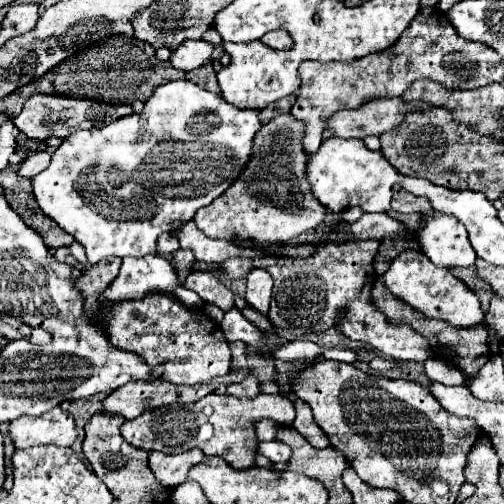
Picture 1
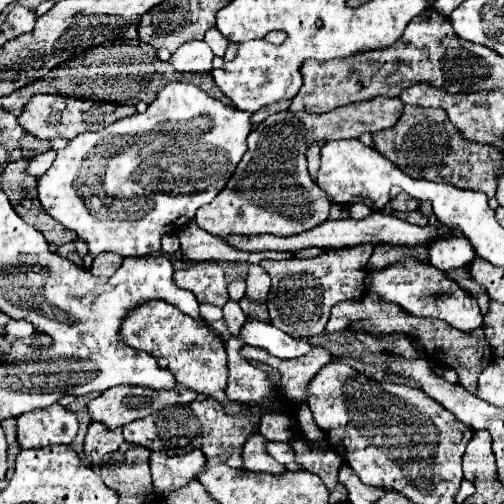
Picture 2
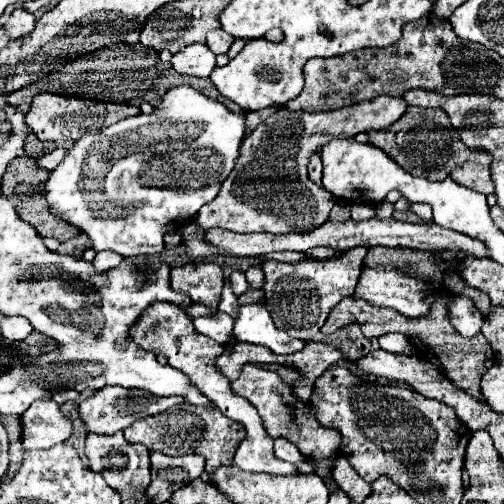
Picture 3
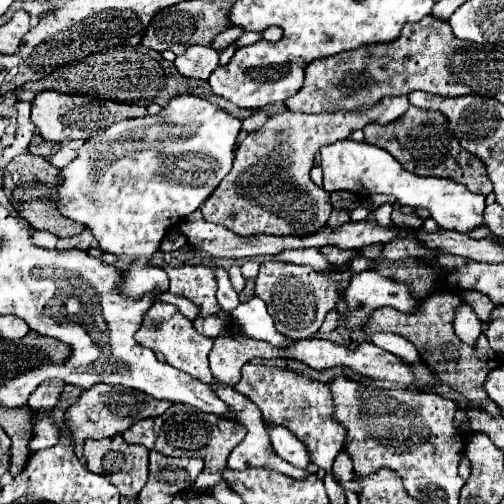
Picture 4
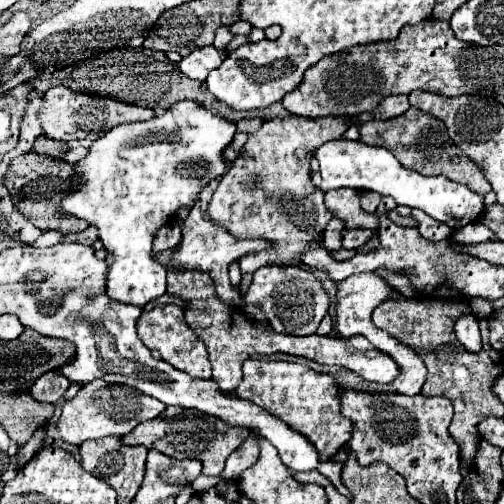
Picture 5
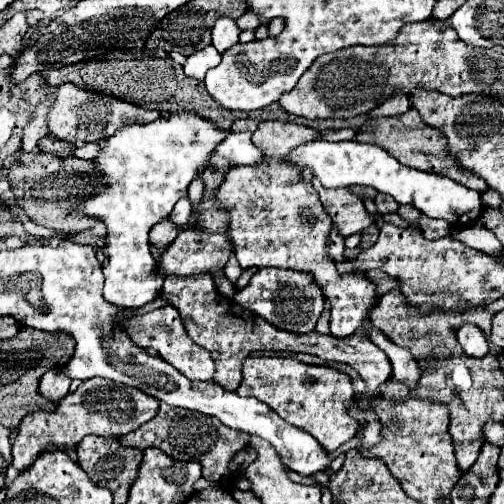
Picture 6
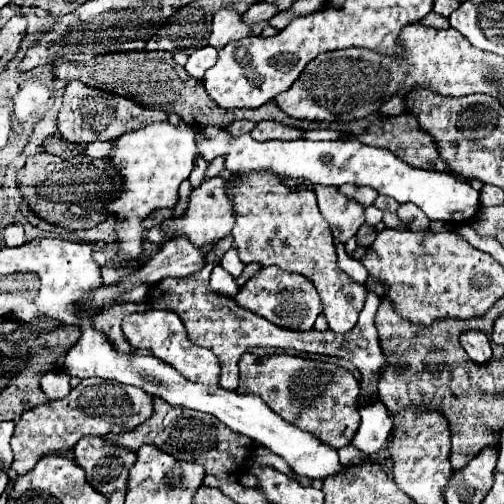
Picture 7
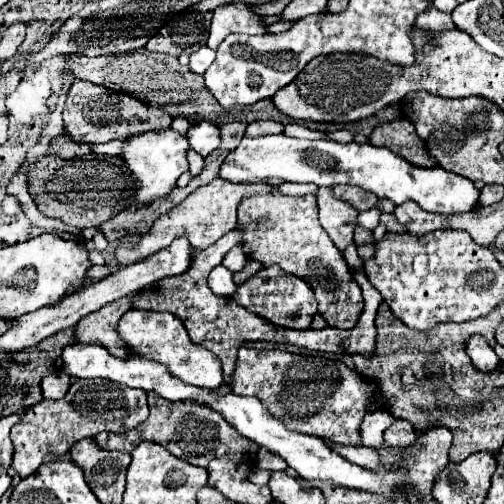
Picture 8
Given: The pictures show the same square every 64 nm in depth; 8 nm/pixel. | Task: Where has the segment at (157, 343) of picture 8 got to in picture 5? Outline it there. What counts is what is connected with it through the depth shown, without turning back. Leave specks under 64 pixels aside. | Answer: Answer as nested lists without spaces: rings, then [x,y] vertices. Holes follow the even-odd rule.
[[[174,304],[166,306],[156,306],[150,312],[142,312],[138,320],[138,338],[150,348],[158,350],[162,354],[162,360],[172,364],[176,370],[182,370],[194,378],[208,380],[210,378],[210,360],[208,360],[208,350],[206,344],[192,332],[192,328],[184,320],[184,310]]]

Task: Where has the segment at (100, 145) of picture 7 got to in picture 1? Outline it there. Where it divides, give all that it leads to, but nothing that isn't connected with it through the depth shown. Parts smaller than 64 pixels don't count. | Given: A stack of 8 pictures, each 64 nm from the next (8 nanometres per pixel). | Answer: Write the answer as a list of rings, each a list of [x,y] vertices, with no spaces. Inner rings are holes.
[[[34,152],[28,154],[22,164],[18,166],[18,174],[24,178],[34,178],[36,174],[40,174],[46,166],[50,164],[50,154],[48,152]]]

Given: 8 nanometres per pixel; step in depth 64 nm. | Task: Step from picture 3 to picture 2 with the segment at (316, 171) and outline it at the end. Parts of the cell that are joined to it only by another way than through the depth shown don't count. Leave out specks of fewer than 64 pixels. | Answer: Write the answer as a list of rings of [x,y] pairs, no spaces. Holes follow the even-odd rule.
[[[312,142],[308,148],[306,148],[306,158],[308,158],[308,170],[310,170],[310,176],[316,178],[316,168],[318,168],[318,158],[320,158],[320,146],[318,142]]]

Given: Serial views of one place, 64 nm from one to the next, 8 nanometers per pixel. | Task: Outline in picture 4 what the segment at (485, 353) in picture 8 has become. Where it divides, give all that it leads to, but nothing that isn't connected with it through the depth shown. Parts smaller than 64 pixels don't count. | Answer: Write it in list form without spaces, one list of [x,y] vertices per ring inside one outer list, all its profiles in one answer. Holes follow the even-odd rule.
[[[462,302],[458,308],[456,308],[456,318],[454,318],[454,330],[456,330],[456,336],[466,342],[466,344],[474,344],[476,338],[480,336],[482,332],[482,322],[480,318],[476,316],[476,312],[472,308],[468,308],[470,304]]]

